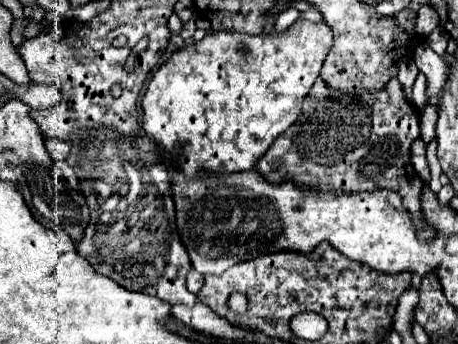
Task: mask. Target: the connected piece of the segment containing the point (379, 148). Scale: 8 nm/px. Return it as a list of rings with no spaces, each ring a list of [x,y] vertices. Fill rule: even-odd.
[[[392,77],[384,91],[366,95],[366,97],[324,97],[316,99],[308,95],[302,105],[302,113],[294,127],[288,127],[262,155],[258,161],[260,173],[266,173],[270,181],[294,179],[296,183],[314,185],[312,189],[322,191],[338,191],[338,193],[354,193],[354,191],[374,191],[374,189],[394,189],[402,195],[404,207],[414,215],[414,223],[418,225],[418,235],[422,241],[430,241],[434,231],[422,225],[420,221],[420,193],[422,193],[422,179],[412,169],[410,161],[410,145],[414,139],[420,137],[420,115],[416,107],[404,97],[404,89],[396,77]]]

